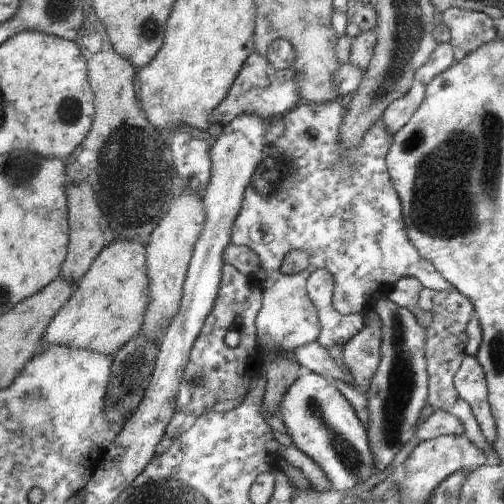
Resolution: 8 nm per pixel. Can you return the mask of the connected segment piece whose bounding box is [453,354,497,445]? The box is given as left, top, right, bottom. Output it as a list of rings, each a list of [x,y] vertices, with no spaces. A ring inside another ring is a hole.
[[[474,355],[464,357],[453,383],[457,393],[471,406],[484,438],[491,445],[497,445],[497,430],[488,402],[485,372]]]

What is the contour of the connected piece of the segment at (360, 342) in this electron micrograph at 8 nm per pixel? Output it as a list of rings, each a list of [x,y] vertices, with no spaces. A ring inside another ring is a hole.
[[[374,309],[363,316],[365,325],[362,330],[343,344],[343,361],[348,367],[353,384],[367,390],[379,365],[383,332],[379,315]]]

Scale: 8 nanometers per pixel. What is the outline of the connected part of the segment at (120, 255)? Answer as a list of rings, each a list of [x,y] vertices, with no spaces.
[[[114,240],[94,259],[78,290],[50,321],[42,347],[66,345],[113,356],[138,336],[149,306],[146,248],[136,241]]]

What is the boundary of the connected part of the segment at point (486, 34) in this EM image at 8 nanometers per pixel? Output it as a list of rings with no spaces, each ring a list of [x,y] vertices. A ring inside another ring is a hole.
[[[452,7],[439,14],[438,19],[450,30],[456,62],[498,38],[494,20],[480,11]]]

